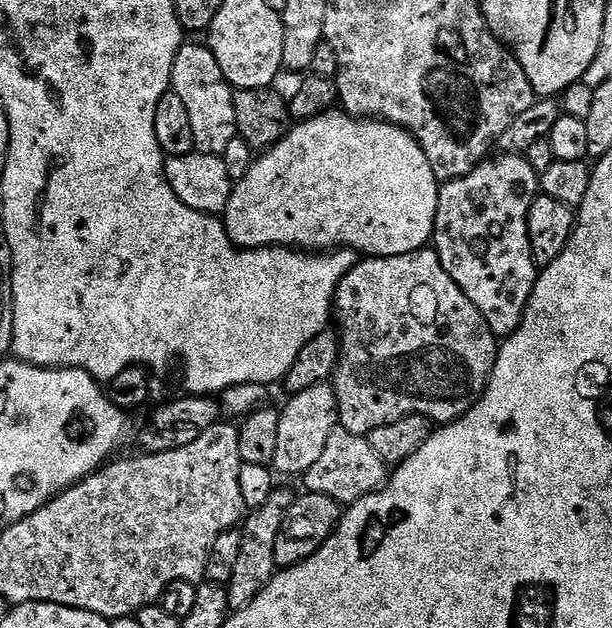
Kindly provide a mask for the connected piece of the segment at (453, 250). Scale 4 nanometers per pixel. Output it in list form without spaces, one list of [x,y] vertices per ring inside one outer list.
[[[497,153],[474,168],[466,176],[441,185],[434,231],[434,249],[442,260],[442,268],[450,272],[454,284],[470,296],[470,304],[482,312],[486,324],[496,333],[497,339],[503,340],[520,327],[524,310],[532,290],[536,287],[538,267],[530,252],[528,235],[528,217],[530,204],[541,193],[540,175],[524,154]]]

